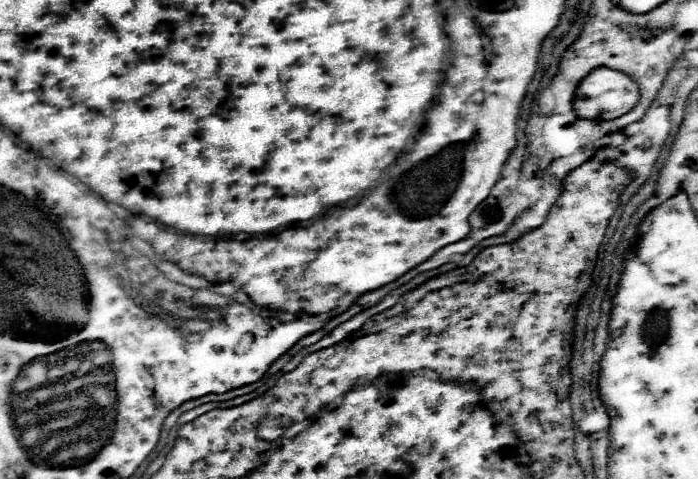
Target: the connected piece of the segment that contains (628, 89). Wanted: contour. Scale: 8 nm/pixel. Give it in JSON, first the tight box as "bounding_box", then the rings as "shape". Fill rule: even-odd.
{"bounding_box":[573,67,639,121],"shape":[[[597,67],[579,83],[575,101],[573,101],[573,109],[583,119],[603,121],[603,119],[615,119],[615,117],[625,115],[637,103],[639,103],[639,87],[629,75],[609,69],[609,67]]]}

